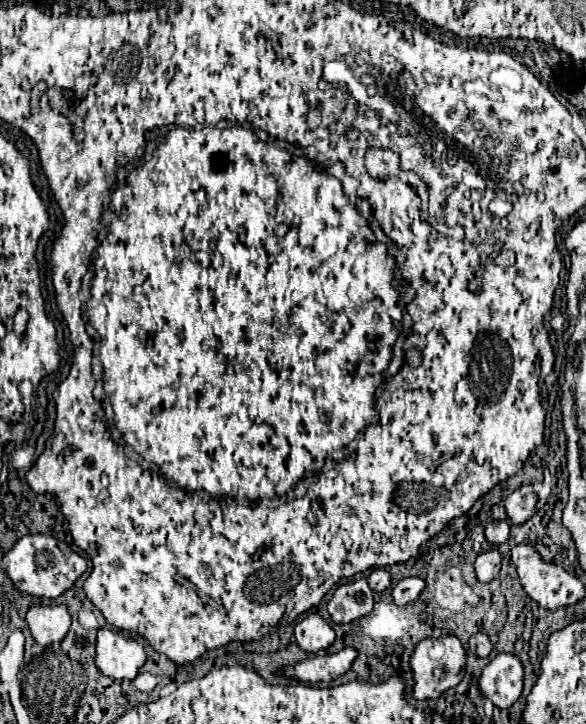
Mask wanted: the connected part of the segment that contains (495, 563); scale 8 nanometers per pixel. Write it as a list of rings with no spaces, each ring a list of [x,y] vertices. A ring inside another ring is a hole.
[[[496,548],[480,554],[474,562],[474,568],[476,568],[476,576],[480,582],[490,582],[494,578],[498,578],[500,574],[500,562],[502,562],[502,556]]]

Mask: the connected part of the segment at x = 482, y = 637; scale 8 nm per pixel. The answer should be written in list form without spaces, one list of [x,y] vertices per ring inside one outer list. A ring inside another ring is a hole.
[[[478,632],[478,634],[470,636],[468,648],[470,648],[470,652],[474,652],[474,654],[476,654],[476,656],[480,656],[480,658],[488,658],[488,654],[492,652],[492,644],[490,644],[488,634]]]

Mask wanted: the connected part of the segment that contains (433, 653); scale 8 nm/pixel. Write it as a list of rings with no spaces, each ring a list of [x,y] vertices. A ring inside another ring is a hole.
[[[442,636],[442,638],[426,638],[422,640],[410,660],[408,660],[412,674],[414,674],[414,690],[412,696],[416,700],[428,700],[428,698],[438,698],[440,694],[444,694],[446,690],[454,688],[460,684],[460,674],[464,670],[466,664],[466,650],[462,646],[462,642],[456,636]]]

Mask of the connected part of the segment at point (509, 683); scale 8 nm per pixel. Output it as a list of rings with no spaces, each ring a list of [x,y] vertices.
[[[498,654],[478,680],[480,692],[498,708],[510,708],[522,694],[524,668],[514,654]]]

